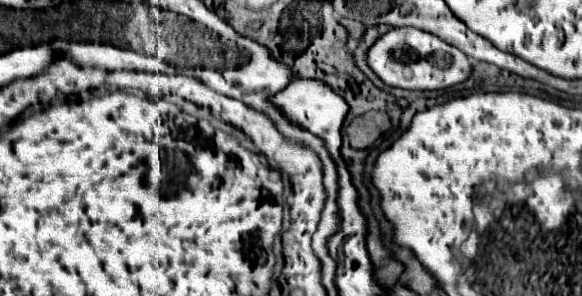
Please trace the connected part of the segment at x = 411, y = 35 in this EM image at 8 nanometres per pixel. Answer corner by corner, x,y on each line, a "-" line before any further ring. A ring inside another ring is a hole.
392,28
368,48
368,66
388,86
408,90
442,90
468,78
470,60
458,48
416,28

